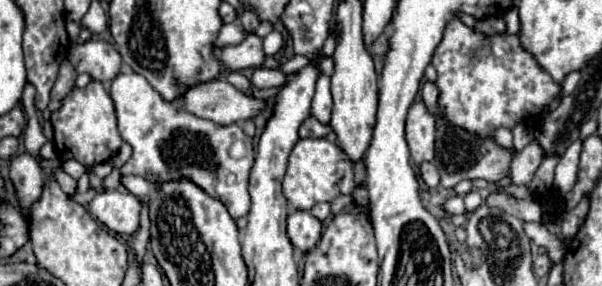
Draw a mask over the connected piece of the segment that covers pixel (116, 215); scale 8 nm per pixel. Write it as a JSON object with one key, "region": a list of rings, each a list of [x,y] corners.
{"region":[[[107,191],[93,197],[89,203],[89,213],[107,229],[119,235],[133,235],[139,229],[141,207],[141,201],[131,193]]]}

